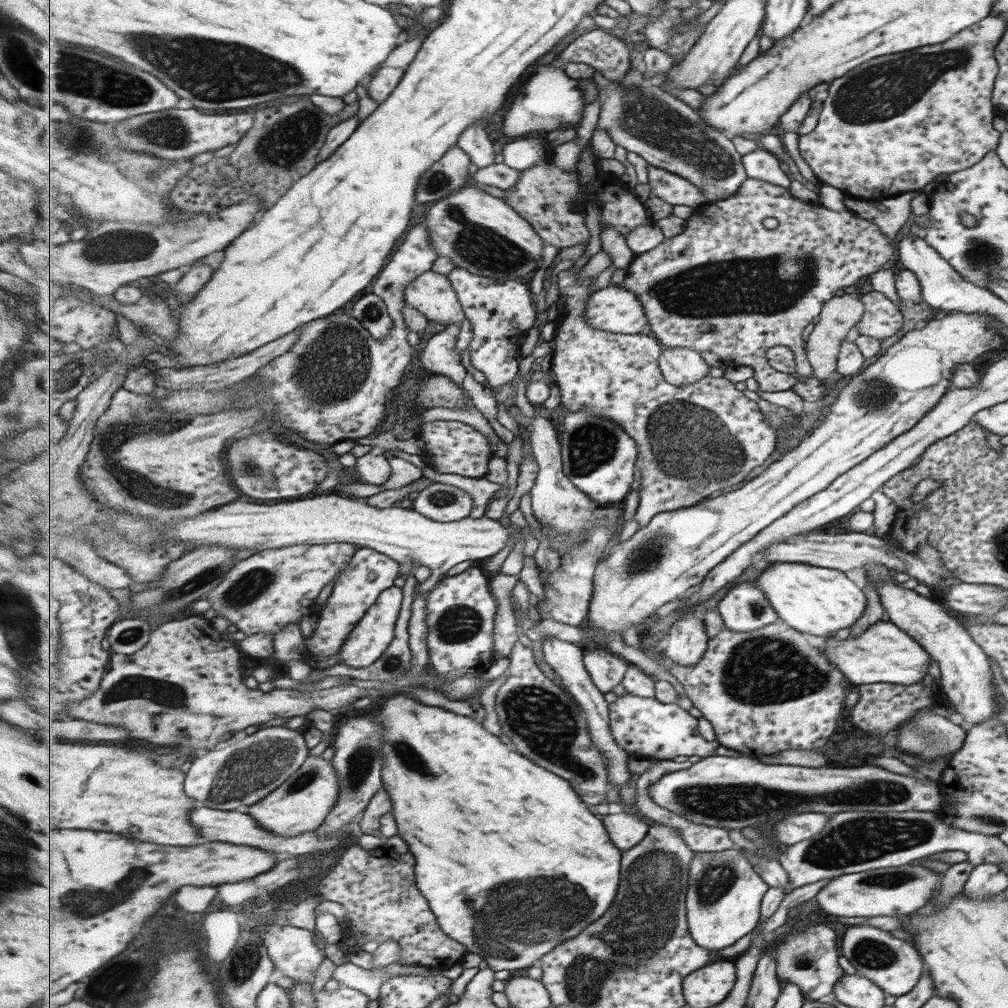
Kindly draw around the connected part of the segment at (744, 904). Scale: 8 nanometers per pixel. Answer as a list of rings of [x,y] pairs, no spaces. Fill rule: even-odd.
[[[741,849],[695,854],[686,909],[692,937],[703,950],[721,952],[758,928],[761,902],[770,886],[753,867],[752,860]]]

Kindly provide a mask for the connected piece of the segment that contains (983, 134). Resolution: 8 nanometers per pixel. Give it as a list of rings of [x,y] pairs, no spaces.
[[[987,15],[985,18],[974,22],[967,26],[966,29],[960,30],[958,33],[955,33],[952,37],[949,37],[945,42],[940,42],[939,44],[933,44],[931,46],[920,46],[919,48],[915,48],[915,50],[905,50],[905,52],[897,52],[897,54],[887,54],[887,56],[881,56],[881,58],[871,58],[871,62],[862,62],[861,65],[855,66],[854,69],[851,69],[849,73],[843,74],[839,78],[834,78],[830,83],[828,83],[828,95],[827,97],[820,103],[820,113],[818,114],[817,125],[809,134],[799,137],[799,146],[800,146],[800,154],[807,161],[807,166],[812,170],[812,173],[816,176],[816,178],[820,182],[824,182],[834,186],[841,190],[843,194],[847,194],[848,196],[854,198],[863,198],[864,200],[873,200],[878,202],[879,200],[893,198],[898,194],[901,194],[905,191],[919,191],[921,190],[928,182],[933,180],[940,180],[944,178],[947,174],[958,172],[958,170],[965,170],[977,164],[981,158],[985,156],[988,152],[994,151],[997,146],[997,140],[999,140],[999,132],[993,129],[991,120],[993,120],[993,103],[990,101],[991,99],[991,91],[994,83],[994,78],[996,77],[998,66],[996,65],[996,60],[993,56],[994,46],[997,44],[997,41],[1000,39],[1002,32],[1004,31],[1004,26],[1006,22],[1002,16],[989,16]]]

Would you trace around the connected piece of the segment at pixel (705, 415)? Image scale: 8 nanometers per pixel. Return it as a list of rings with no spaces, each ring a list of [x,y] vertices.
[[[568,268],[557,275],[557,289],[559,290],[560,300],[553,311],[553,317],[557,321],[556,331],[554,332],[553,342],[555,342],[555,352],[553,355],[553,369],[552,375],[555,384],[560,390],[562,396],[562,404],[570,412],[587,411],[592,415],[599,415],[619,423],[637,442],[639,445],[639,458],[637,459],[636,466],[641,472],[641,485],[639,487],[639,497],[641,498],[636,508],[634,518],[637,520],[640,527],[644,527],[650,524],[651,519],[659,513],[671,512],[690,506],[699,504],[701,500],[709,498],[713,492],[717,490],[725,490],[725,488],[731,488],[739,482],[743,482],[757,466],[765,464],[765,460],[769,458],[775,452],[775,446],[777,446],[777,429],[770,425],[770,420],[766,420],[763,411],[759,408],[759,404],[751,398],[747,398],[741,390],[735,388],[735,383],[731,382],[731,379],[723,376],[721,378],[705,377],[703,380],[696,382],[695,384],[685,384],[683,386],[675,386],[666,381],[666,378],[662,374],[661,367],[659,366],[659,357],[663,347],[659,344],[659,340],[651,338],[651,336],[643,336],[643,334],[616,334],[591,327],[591,324],[584,318],[584,312],[586,311],[587,301],[590,300],[590,296],[594,294],[594,288],[592,288],[594,278],[582,278],[580,276],[580,270],[582,268]]]

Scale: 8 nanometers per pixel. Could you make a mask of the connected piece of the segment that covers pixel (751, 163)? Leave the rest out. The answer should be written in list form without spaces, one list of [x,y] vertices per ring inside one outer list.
[[[755,149],[742,156],[744,167],[751,178],[766,180],[784,188],[792,185],[792,180],[781,170],[780,157],[766,149]]]

